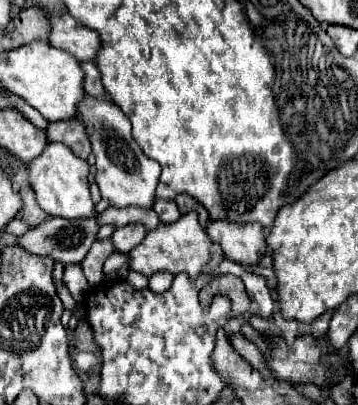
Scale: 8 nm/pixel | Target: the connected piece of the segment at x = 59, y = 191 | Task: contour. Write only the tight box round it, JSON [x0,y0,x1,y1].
[27,141,95,219]

